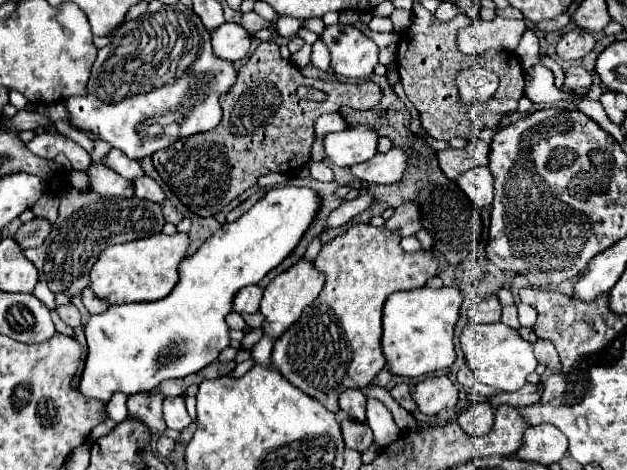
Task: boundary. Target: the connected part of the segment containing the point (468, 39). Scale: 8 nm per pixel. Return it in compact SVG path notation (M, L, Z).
M496 17L492 21L474 21L458 31L458 49L466 55L476 55L486 49L514 51L522 33L526 31L524 19Z

